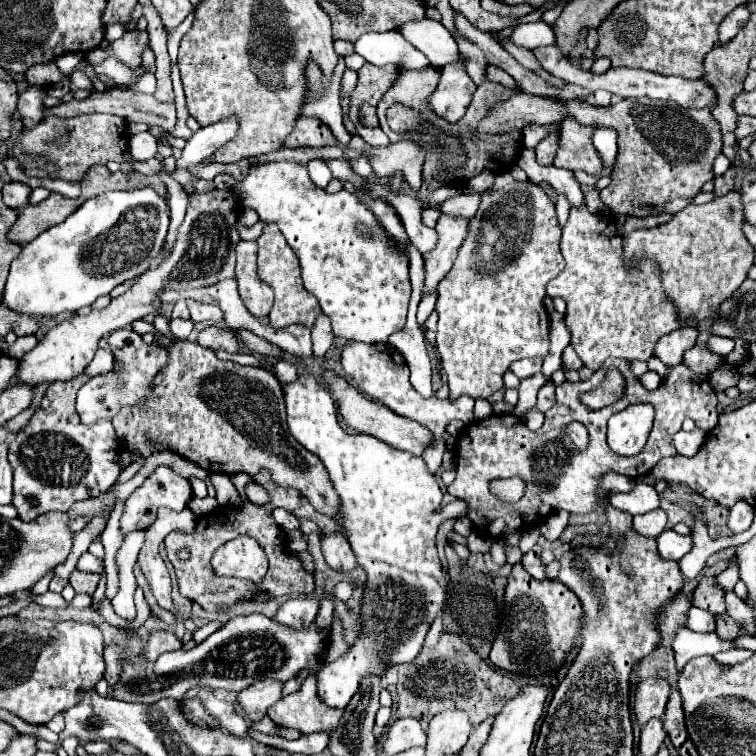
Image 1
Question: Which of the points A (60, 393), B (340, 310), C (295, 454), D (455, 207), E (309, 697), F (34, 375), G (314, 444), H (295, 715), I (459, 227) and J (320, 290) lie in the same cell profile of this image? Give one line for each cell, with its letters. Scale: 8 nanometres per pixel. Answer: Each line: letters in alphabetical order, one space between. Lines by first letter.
A
B J
C
D
E H
F
G
I

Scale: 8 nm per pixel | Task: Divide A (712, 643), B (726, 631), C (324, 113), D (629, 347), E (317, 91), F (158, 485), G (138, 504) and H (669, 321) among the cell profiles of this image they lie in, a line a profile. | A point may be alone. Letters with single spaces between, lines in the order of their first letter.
A
B
C E
D H
F G

